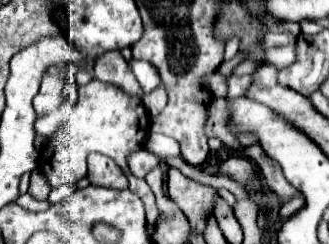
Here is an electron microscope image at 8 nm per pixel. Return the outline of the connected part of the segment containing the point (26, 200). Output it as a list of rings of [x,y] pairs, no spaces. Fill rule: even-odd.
[[[29,193],[21,195],[21,197],[17,199],[17,203],[19,203],[23,209],[29,209],[29,211],[43,211],[43,209],[49,207],[49,201],[37,201],[37,199],[31,197]]]

